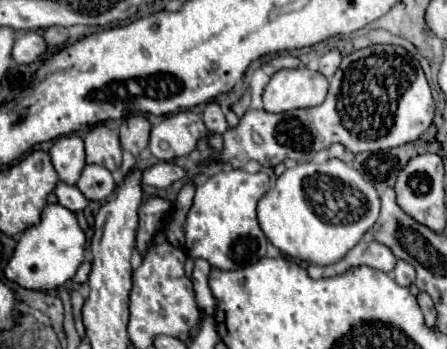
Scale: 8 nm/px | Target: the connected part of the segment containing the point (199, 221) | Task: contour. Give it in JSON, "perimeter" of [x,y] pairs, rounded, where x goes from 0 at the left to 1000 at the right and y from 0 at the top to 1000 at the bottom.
{"perimeter":[[[548,487],[490,493],[472,504],[459,527],[445,527],[432,590],[418,613],[418,728],[436,739],[459,739],[490,774],[530,774],[584,745],[597,716],[597,682],[570,625],[570,590],[597,544],[602,504],[593,493],[557,499]]]}

